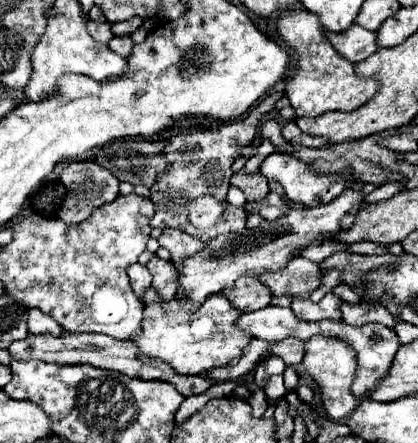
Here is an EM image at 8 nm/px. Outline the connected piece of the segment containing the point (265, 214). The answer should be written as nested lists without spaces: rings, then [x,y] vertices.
[[[271,192],[271,194],[267,194],[265,198],[261,198],[257,202],[245,202],[243,210],[245,212],[257,212],[265,220],[277,220],[277,216],[283,216],[289,208],[277,194]]]

